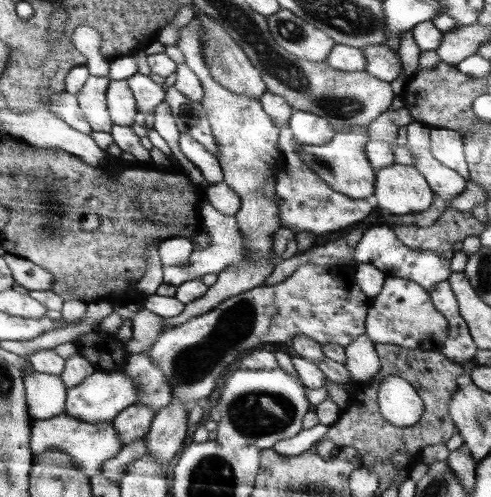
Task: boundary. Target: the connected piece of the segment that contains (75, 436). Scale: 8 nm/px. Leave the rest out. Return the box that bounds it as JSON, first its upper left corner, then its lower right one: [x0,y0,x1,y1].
[29,413,124,478]

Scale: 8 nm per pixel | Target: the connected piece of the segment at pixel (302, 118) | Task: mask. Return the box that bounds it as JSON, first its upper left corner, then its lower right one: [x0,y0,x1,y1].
[288,109,337,144]

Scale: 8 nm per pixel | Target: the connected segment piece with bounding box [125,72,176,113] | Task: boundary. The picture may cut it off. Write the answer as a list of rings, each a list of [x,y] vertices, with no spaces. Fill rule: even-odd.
[[[139,72],[125,78],[135,96],[137,110],[145,113],[152,113],[163,102],[166,89],[174,85],[176,80],[172,78],[172,73],[165,78],[164,84],[156,84],[151,77]]]

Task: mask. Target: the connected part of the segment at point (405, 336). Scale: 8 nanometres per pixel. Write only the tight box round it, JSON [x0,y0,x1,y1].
[365,277,449,351]

